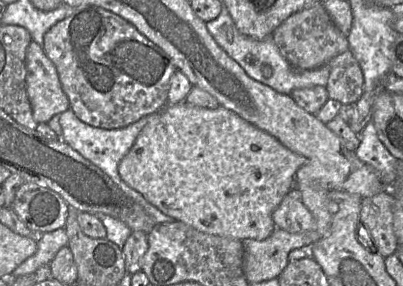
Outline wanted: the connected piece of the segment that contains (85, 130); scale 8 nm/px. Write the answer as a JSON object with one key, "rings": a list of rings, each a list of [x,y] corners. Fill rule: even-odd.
{"rings":[[[71,108],[63,112],[60,115],[53,116],[48,126],[58,135],[62,137],[62,140],[70,145],[74,150],[81,154],[85,159],[92,164],[100,168],[105,174],[107,174],[113,182],[130,198],[138,203],[145,212],[156,223],[168,223],[176,221],[172,217],[165,215],[157,207],[149,203],[139,192],[131,188],[126,182],[124,182],[118,172],[118,165],[122,158],[130,151],[135,143],[140,131],[148,122],[148,116],[141,118],[137,122],[118,129],[103,129],[91,126],[82,122]]]}

